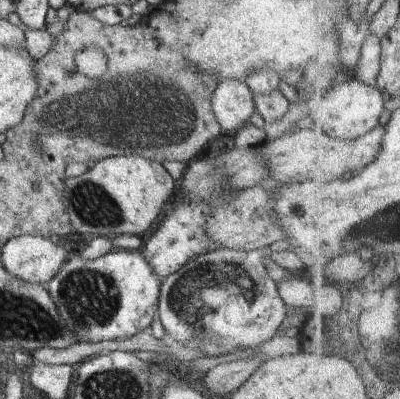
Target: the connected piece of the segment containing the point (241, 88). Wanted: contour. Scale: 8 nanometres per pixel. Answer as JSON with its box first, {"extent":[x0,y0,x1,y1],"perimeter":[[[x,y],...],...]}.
{"extent":[211,79,256,132],"perimeter":[[[227,79],[219,83],[211,99],[212,111],[221,129],[238,132],[246,124],[249,125],[252,115],[256,112],[254,95],[245,82]]]}

